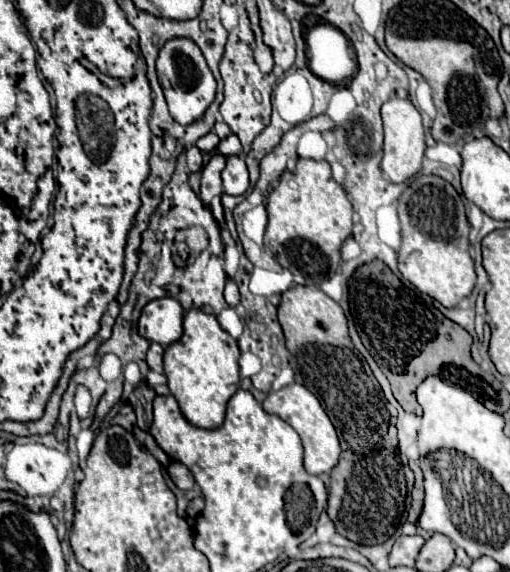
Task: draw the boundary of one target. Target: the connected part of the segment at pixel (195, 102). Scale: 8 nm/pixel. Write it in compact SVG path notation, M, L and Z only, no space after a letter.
M173 38L161 48L159 58L157 58L157 76L165 92L171 116L183 126L201 120L209 104L215 100L215 90L217 90L215 78L199 46L189 38Z

